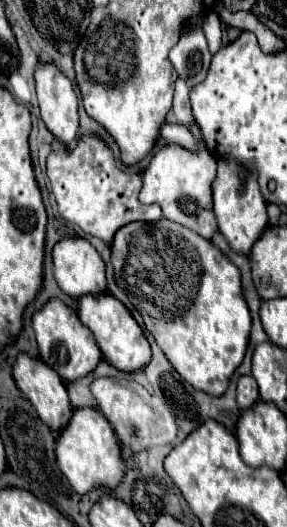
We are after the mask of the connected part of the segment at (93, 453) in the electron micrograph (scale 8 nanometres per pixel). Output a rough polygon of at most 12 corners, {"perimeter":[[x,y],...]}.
{"perimeter":[[77,409],[59,433],[57,463],[77,493],[125,477],[103,413]]}

